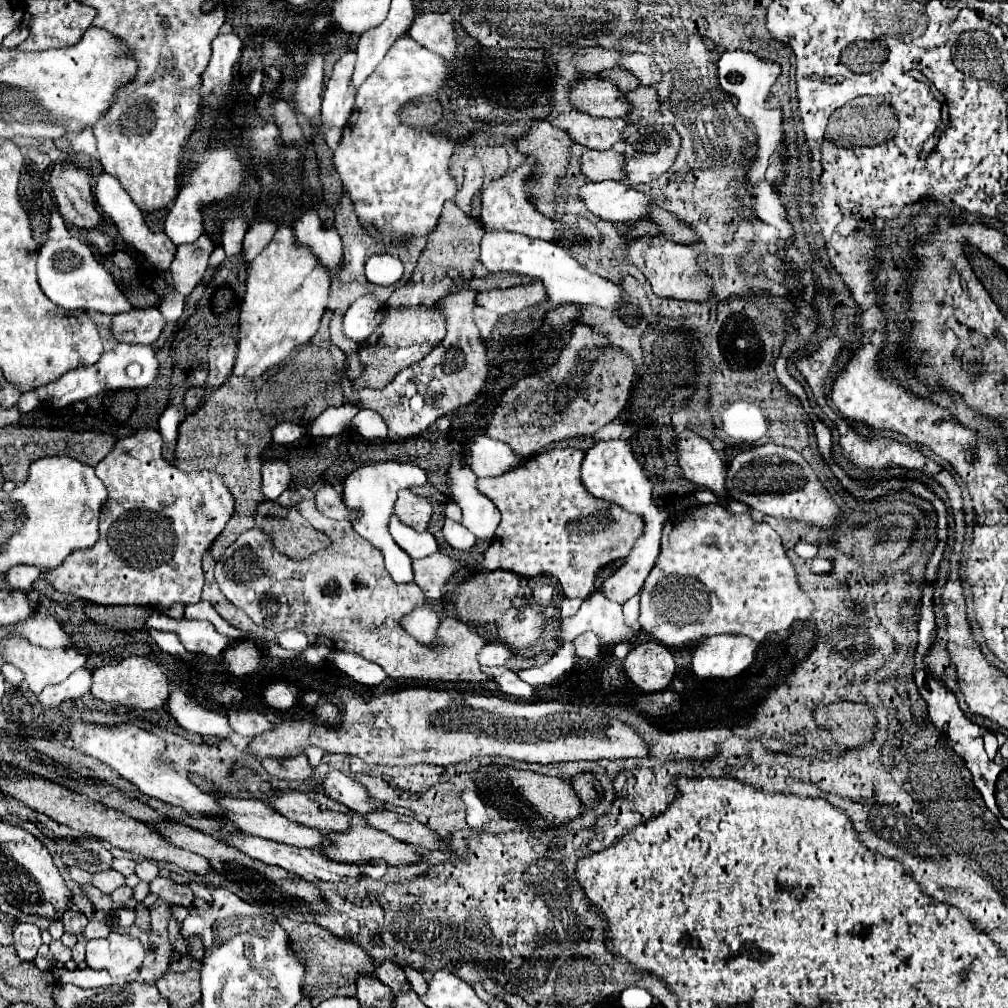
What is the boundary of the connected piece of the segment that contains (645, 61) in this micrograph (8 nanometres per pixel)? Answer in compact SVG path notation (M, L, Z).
M624 54L620 58L620 66L632 72L644 86L654 86L656 80L662 76L658 64L654 64L646 54Z

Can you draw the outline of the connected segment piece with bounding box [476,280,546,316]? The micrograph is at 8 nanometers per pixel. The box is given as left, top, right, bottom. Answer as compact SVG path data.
M534 280L534 282L524 284L524 286L478 292L476 304L504 316L504 314L510 314L510 312L520 312L528 306L540 304L544 298L546 298L546 290L542 288L542 282Z

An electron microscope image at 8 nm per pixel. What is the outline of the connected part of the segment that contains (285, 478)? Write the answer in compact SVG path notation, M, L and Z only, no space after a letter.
M282 460L262 464L262 492L268 500L276 500L292 484L290 466Z

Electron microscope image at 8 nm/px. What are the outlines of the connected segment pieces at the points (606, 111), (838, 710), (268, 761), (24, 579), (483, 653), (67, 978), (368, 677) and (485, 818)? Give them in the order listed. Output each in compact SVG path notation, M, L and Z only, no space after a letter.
M582 76L570 88L570 104L598 118L621 118L630 112L624 92L618 92L608 80Z
M834 702L814 708L814 720L818 726L832 734L832 740L842 750L852 750L872 738L876 730L876 716L868 704Z
M304 752L290 756L288 760L276 758L262 758L262 766L268 770L270 776L284 778L284 780L308 780L312 776L312 768Z
M18 564L14 568L8 570L8 582L14 590L30 590L32 582L40 576L40 570L36 566L28 566L28 564Z
M488 642L478 652L478 660L482 666L502 666L511 656L510 650L504 648L504 644L500 644L500 642Z
M54 968L54 976L64 984L74 984L80 988L96 988L96 986L108 986L114 984L114 978L106 970L66 970L66 968Z
M336 652L334 664L338 666L340 672L344 672L346 676L350 676L356 682L366 684L366 686L378 686L380 682L384 682L388 678L386 672L378 664L368 662L366 658L362 658L360 654L354 654L354 652Z
M464 790L464 794L460 794L460 800L466 808L466 822L472 830L482 830L490 824L490 816L486 814L486 806L480 802L478 796L474 796L474 790Z

